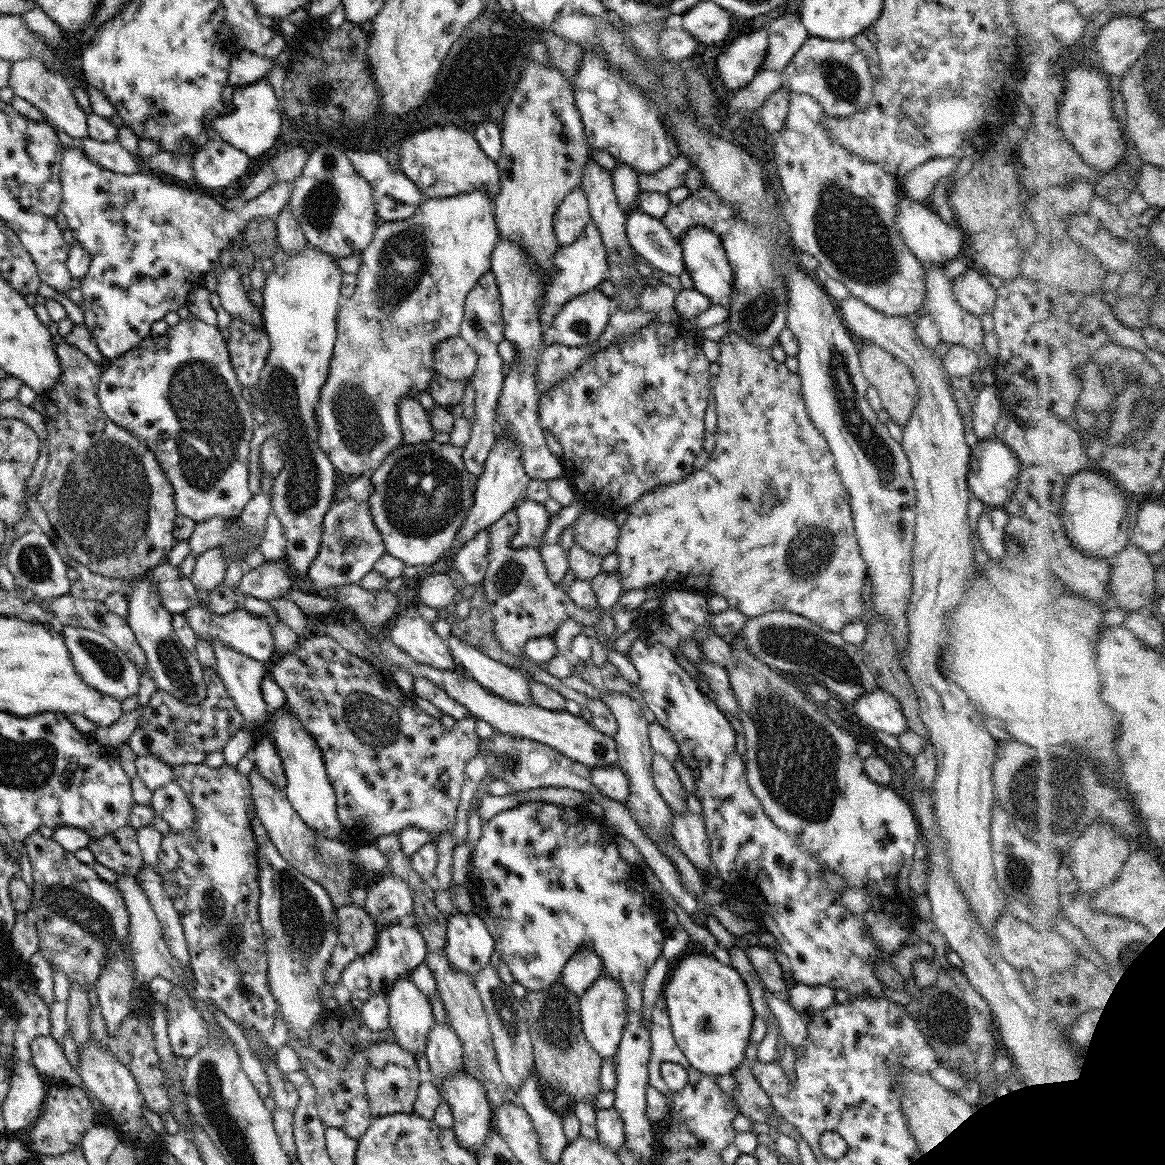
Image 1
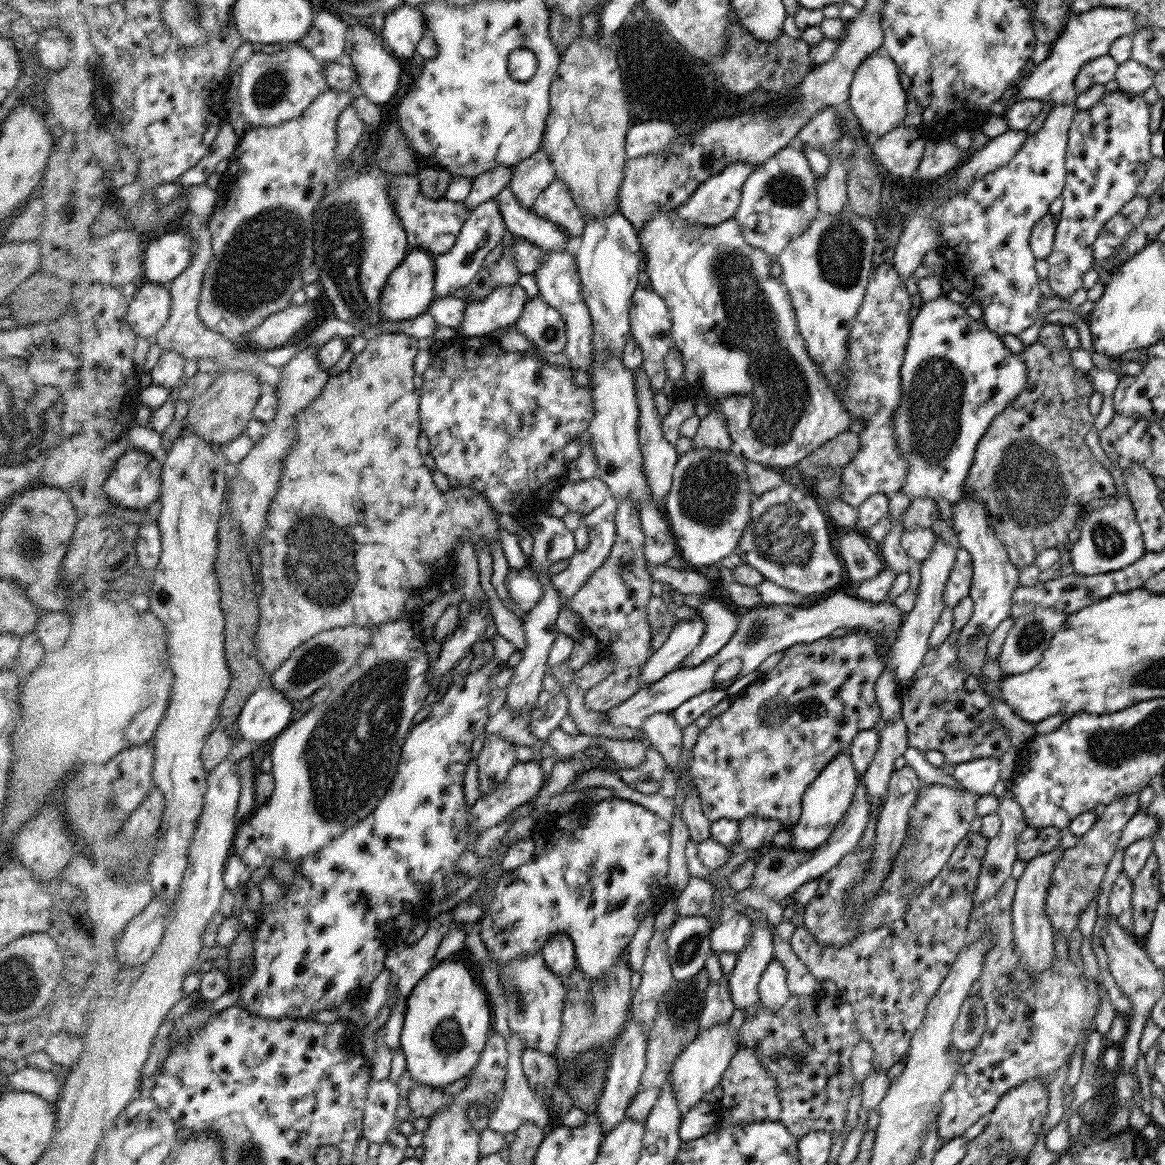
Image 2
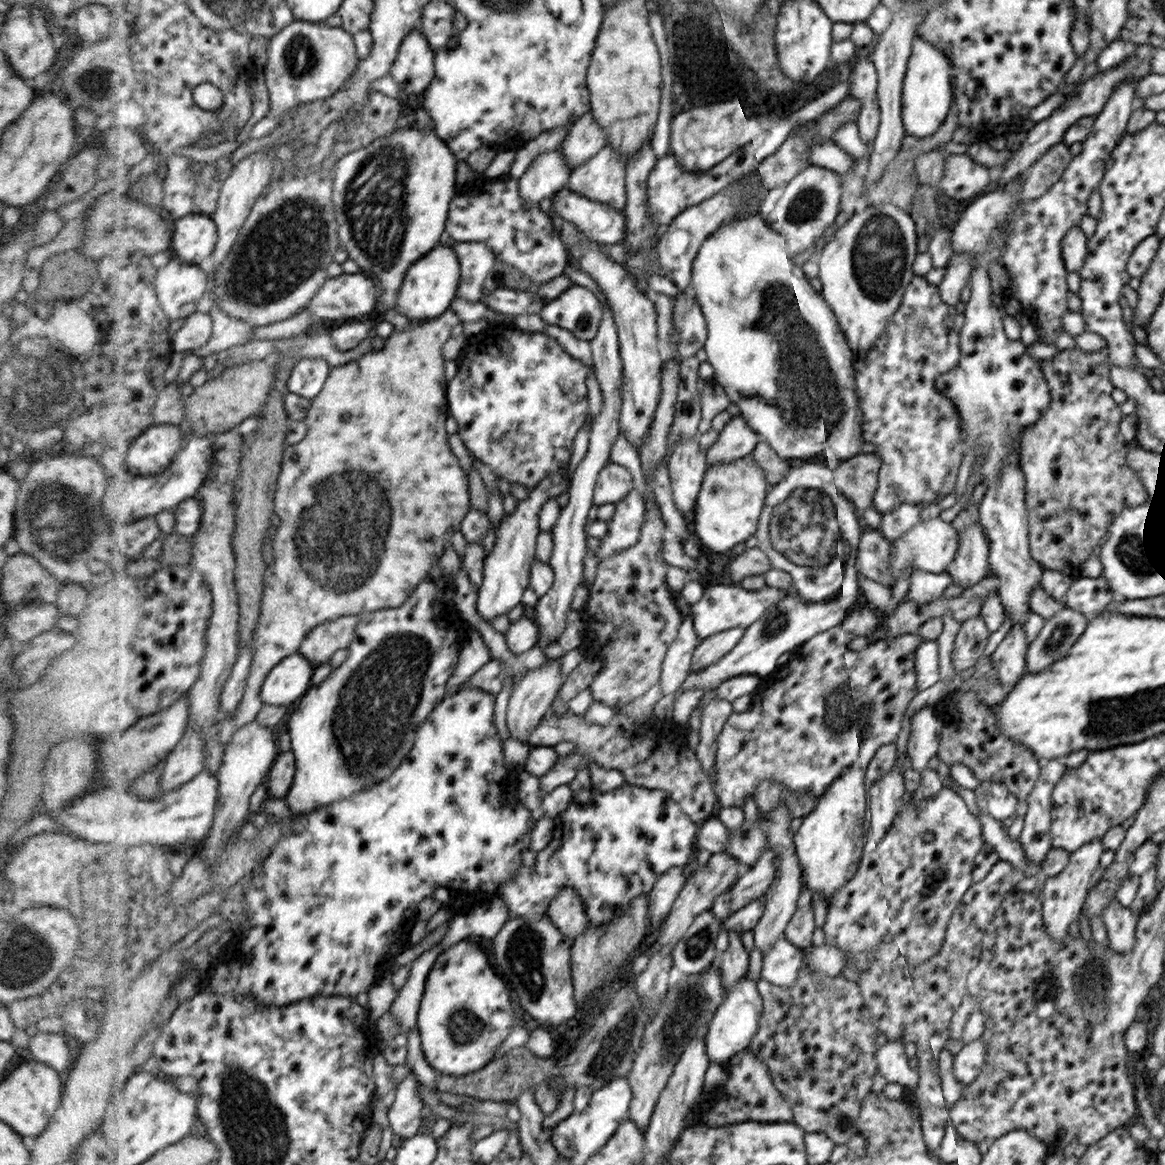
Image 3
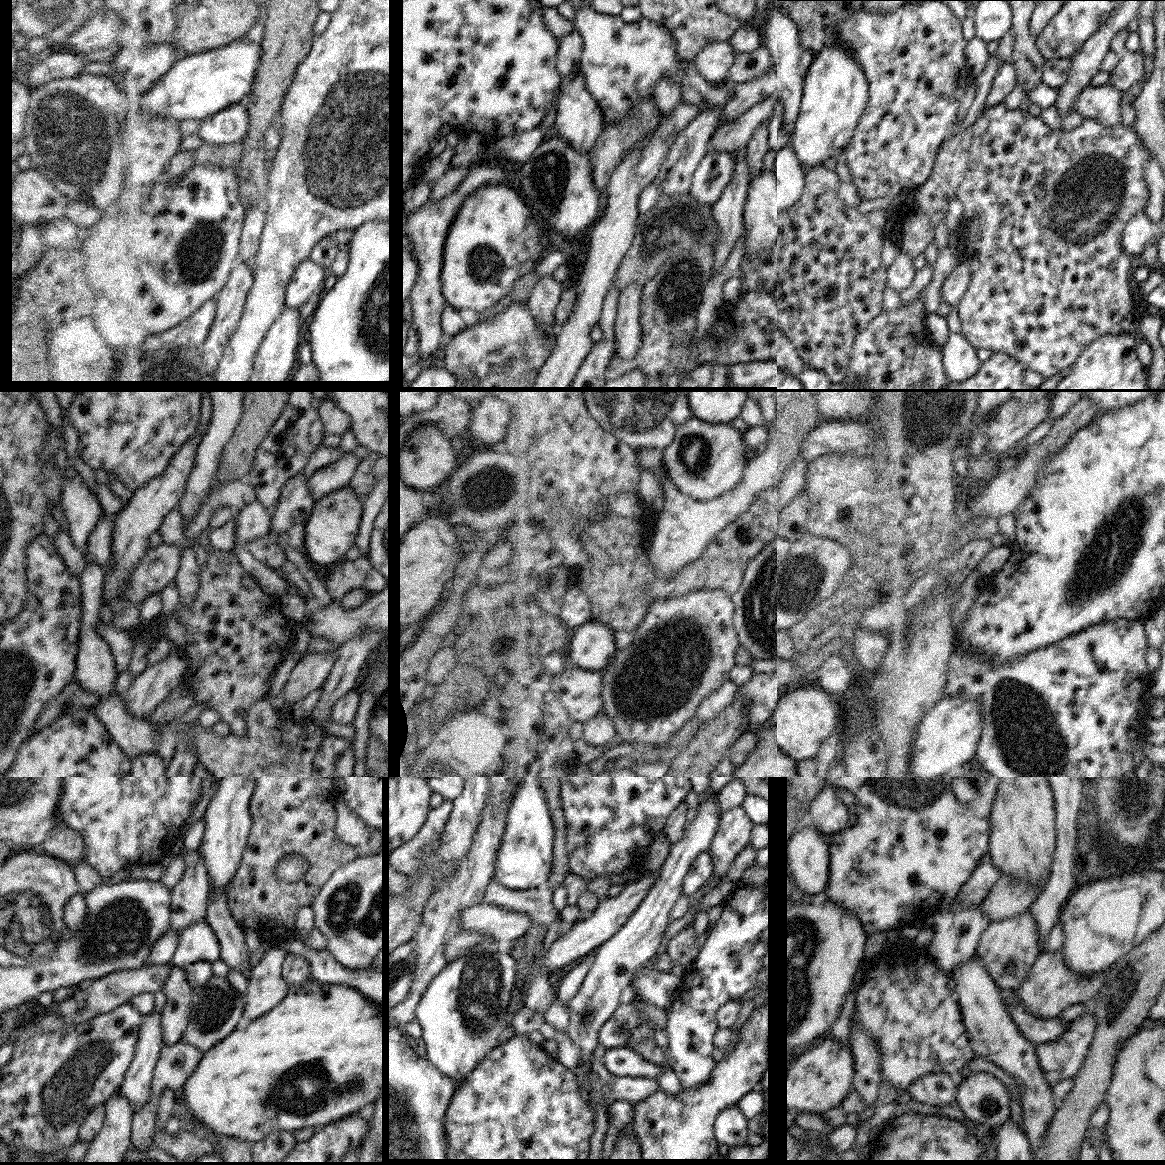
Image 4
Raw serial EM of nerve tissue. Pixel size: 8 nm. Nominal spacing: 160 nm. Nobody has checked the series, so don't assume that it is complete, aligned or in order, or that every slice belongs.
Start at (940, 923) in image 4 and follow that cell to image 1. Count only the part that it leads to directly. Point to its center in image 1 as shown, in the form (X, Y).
(650, 238)

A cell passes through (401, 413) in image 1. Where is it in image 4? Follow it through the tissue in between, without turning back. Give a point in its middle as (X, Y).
(337, 476)

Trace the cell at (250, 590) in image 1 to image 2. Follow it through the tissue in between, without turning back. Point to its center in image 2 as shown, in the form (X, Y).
(862, 560)

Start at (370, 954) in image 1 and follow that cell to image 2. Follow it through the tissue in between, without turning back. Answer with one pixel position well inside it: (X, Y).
(731, 937)

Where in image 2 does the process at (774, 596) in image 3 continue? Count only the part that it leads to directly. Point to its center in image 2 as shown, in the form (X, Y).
(688, 633)

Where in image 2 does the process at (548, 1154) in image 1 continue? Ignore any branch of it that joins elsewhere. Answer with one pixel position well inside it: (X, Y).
(628, 1056)

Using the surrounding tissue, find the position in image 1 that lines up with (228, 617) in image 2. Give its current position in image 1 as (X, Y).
(909, 604)

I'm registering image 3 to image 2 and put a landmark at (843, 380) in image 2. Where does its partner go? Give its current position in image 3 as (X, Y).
(878, 397)

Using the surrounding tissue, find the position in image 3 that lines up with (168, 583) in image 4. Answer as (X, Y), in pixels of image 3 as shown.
(555, 568)

